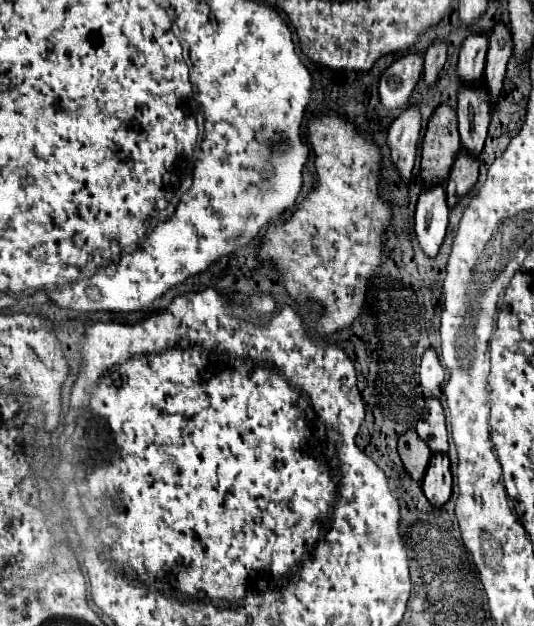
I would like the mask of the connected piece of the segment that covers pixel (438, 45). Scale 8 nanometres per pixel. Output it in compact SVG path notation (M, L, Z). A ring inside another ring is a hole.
M436 39L424 53L424 81L428 87L432 87L438 79L438 71L446 63L446 41Z

